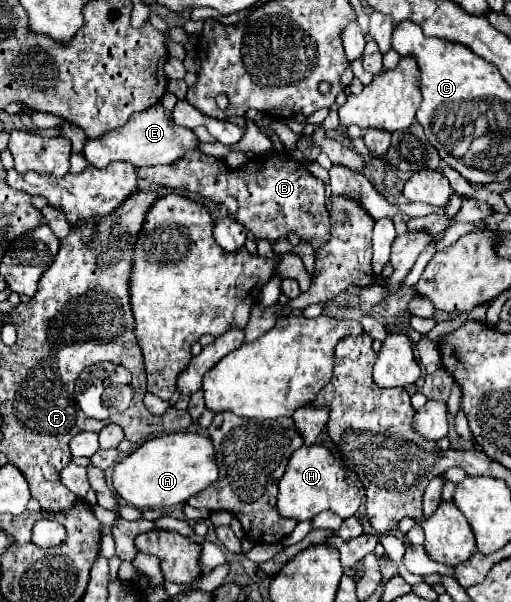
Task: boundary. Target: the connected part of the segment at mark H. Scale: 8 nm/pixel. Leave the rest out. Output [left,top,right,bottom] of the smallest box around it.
[277,444,361,522]

